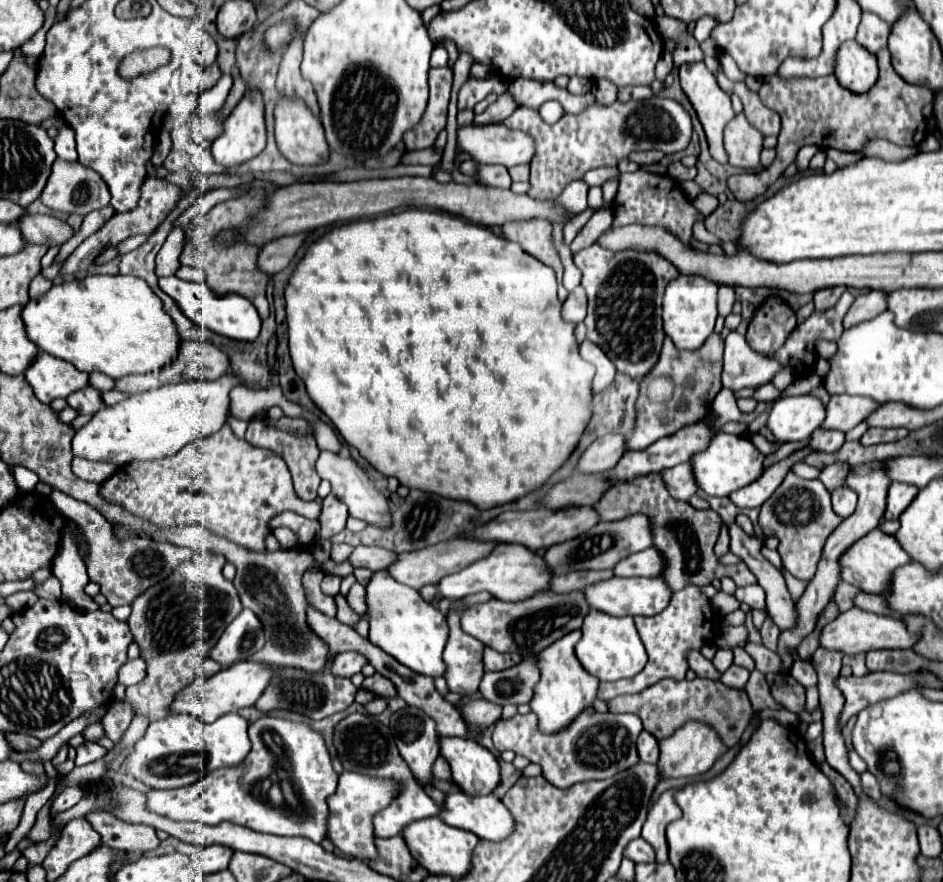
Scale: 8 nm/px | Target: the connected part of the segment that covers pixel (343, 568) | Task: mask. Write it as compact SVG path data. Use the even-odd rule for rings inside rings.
M327 561L325 565L325 571L327 573L333 573L333 575L341 575L341 577L347 577L349 573L353 573L353 565L349 561L343 561L343 563L335 563L335 561Z

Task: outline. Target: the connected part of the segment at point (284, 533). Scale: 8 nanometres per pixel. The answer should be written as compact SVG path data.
M277 527L277 529L273 529L271 533L273 533L275 539L279 541L281 551L293 551L293 549L299 547L299 539L297 539L297 535L295 535L291 529L287 529L287 527Z

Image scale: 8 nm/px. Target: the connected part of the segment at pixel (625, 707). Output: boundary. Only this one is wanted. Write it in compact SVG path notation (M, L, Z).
M697 677L693 681L683 679L681 683L673 679L663 679L661 683L655 683L653 687L647 687L641 693L623 695L609 701L609 711L635 713L643 721L643 729L649 731L659 741L673 735L687 721L707 723L721 737L725 747L733 747L739 743L743 731L747 729L753 707L743 689L731 689L731 687L725 687L721 681Z

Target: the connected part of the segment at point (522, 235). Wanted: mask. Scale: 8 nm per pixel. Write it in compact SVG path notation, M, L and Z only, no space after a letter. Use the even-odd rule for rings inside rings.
M525 221L525 223L509 223L507 227L503 227L503 233L509 241L519 243L529 255L555 269L559 281L559 299L565 301L567 291L561 285L563 265L559 259L559 251L553 245L553 227L545 221Z

